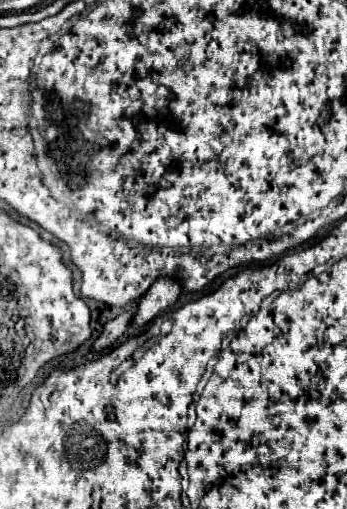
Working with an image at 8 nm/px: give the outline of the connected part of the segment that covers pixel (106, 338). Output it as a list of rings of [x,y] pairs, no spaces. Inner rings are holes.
[[[127,310],[127,312],[121,312],[119,316],[115,316],[113,320],[109,320],[109,322],[105,324],[105,328],[103,328],[103,334],[101,334],[101,336],[97,338],[97,342],[95,342],[95,350],[105,350],[105,348],[109,348],[109,346],[127,330],[131,318],[133,318],[133,310]]]

